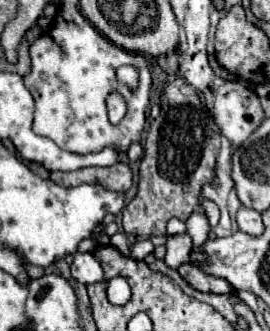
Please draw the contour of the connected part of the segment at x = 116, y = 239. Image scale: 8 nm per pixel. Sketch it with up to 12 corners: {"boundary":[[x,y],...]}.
{"boundary":[[118,232],[110,238],[110,246],[130,256],[126,234]]}

